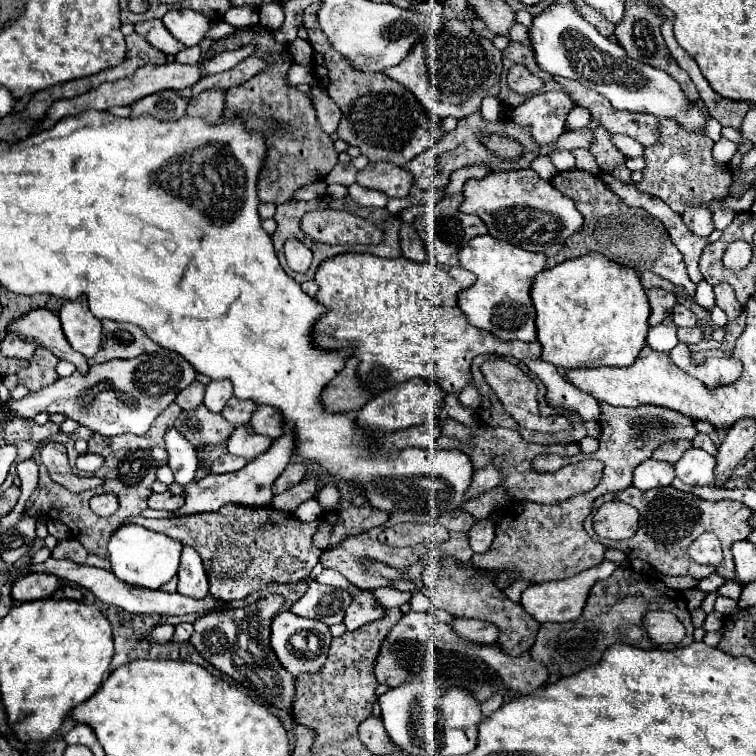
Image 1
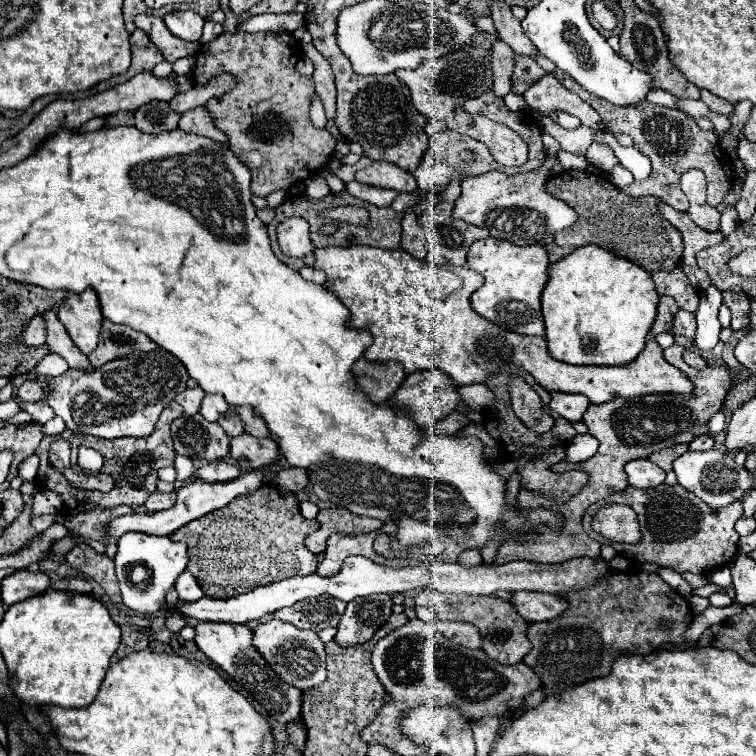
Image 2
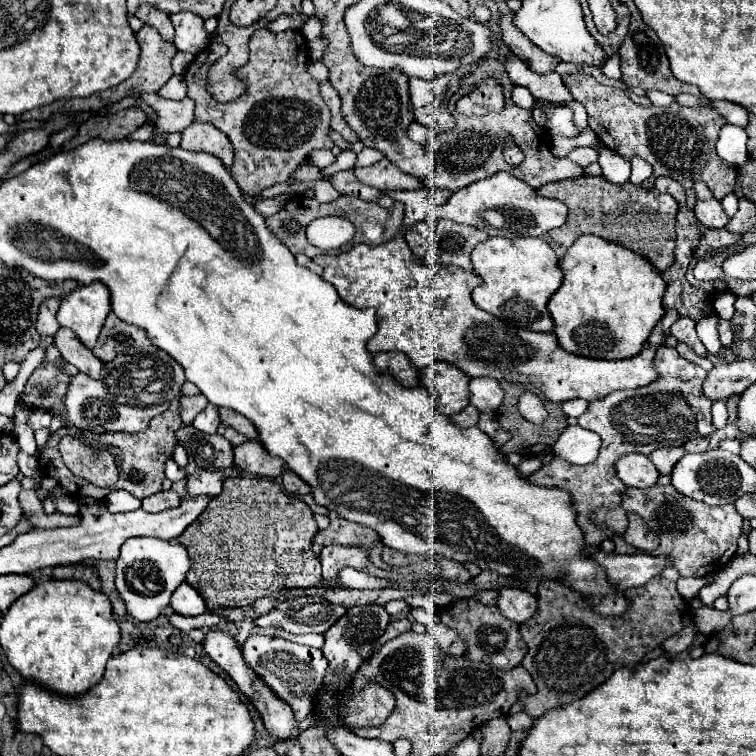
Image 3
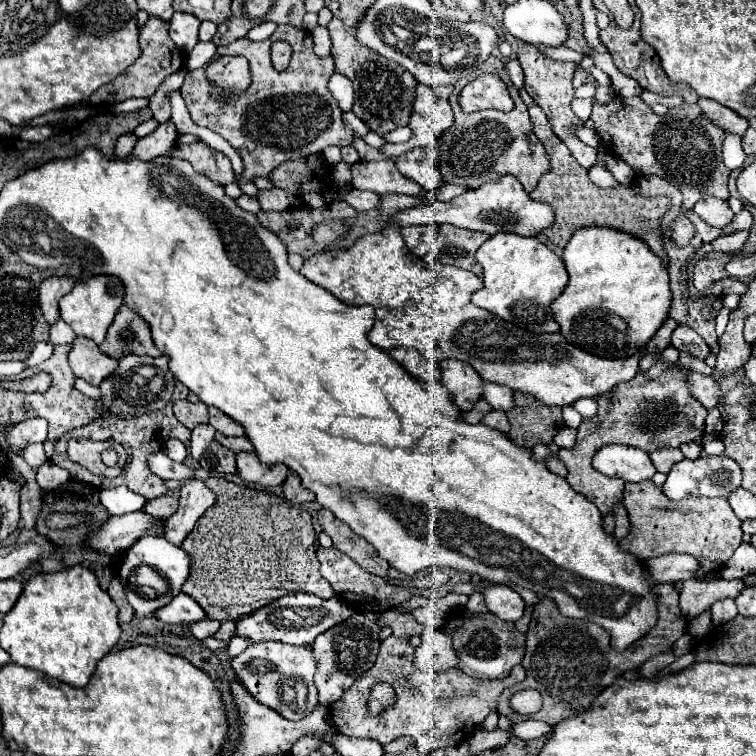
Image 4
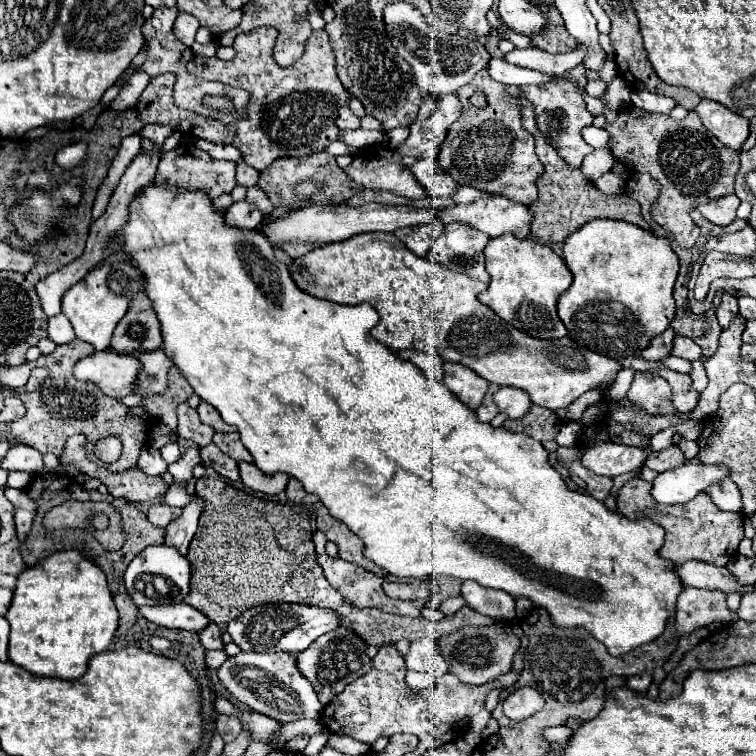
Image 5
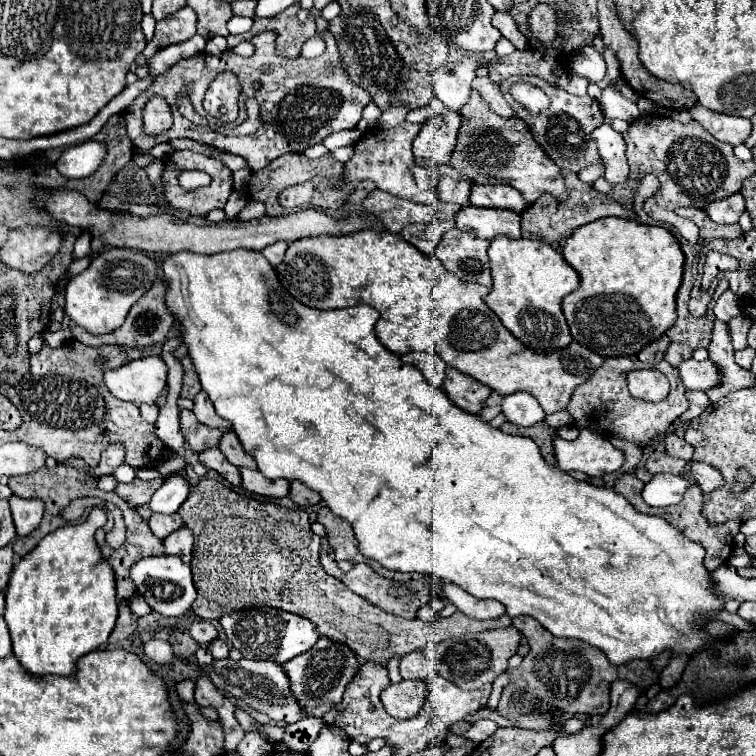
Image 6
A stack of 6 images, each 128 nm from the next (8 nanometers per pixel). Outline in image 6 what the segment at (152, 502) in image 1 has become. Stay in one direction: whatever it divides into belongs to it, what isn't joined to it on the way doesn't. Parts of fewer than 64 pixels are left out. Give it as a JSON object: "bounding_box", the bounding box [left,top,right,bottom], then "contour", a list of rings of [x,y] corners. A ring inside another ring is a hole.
{"bounding_box":[148,512,184,538],"contour":[[[178,512],[174,514],[168,514],[168,516],[160,516],[160,514],[152,514],[152,518],[148,520],[150,524],[150,530],[158,536],[158,538],[166,538],[168,534],[172,534],[176,528],[180,528],[184,522],[182,522],[182,516]]]}

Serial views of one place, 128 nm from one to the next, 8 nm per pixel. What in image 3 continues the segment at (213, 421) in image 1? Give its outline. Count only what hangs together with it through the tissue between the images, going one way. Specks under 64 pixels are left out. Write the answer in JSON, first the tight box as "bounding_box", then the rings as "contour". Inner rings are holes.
{"bounding_box":[176,424,232,470],"contour":[[[184,424],[176,430],[176,442],[184,446],[188,458],[204,470],[224,470],[232,466],[232,444],[218,434],[204,436],[196,432],[192,424]]]}

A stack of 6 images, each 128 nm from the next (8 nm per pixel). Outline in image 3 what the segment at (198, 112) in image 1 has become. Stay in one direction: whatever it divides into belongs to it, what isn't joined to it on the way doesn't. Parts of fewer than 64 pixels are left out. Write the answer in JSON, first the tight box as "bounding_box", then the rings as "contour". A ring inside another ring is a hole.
{"bounding_box":[180,122,232,168],"contour":[[[192,122],[188,128],[184,128],[182,132],[182,142],[180,146],[184,150],[200,150],[200,152],[208,152],[218,156],[228,168],[232,166],[232,144],[228,138],[222,136],[222,132],[218,128],[214,128],[212,124],[200,124],[200,122]]]}

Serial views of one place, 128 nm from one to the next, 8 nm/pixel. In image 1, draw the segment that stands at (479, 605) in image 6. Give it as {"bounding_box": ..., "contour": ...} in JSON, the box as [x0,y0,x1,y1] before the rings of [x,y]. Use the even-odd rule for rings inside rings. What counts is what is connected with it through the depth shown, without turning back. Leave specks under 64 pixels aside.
{"bounding_box":[520,560,618,624],"contour":[[[604,560],[604,564],[588,568],[588,570],[580,572],[580,574],[576,574],[572,578],[566,578],[566,580],[552,580],[552,582],[542,582],[542,584],[530,584],[522,592],[520,604],[540,624],[544,624],[544,622],[568,622],[568,620],[576,620],[576,616],[580,616],[580,612],[584,608],[584,600],[588,598],[588,592],[592,588],[592,584],[598,578],[608,578],[616,568],[618,568],[616,564]]]}

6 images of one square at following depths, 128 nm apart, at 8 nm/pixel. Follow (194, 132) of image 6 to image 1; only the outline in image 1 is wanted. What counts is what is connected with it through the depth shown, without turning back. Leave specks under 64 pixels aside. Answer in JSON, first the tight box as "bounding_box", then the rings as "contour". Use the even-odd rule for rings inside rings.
{"bounding_box":[212,28,338,206],"contour":[[[252,28],[238,30],[236,34],[226,36],[226,38],[222,40],[222,44],[216,44],[212,56],[214,56],[216,52],[234,50],[234,48],[240,48],[240,46],[246,46],[246,44],[256,44],[256,52],[254,52],[256,56],[266,56],[266,52],[270,52],[268,60],[274,62],[274,64],[270,66],[270,70],[256,74],[252,80],[244,82],[242,86],[234,86],[234,88],[226,90],[226,110],[224,110],[224,114],[228,114],[228,116],[232,116],[232,114],[242,114],[242,116],[244,116],[244,122],[254,126],[254,132],[268,132],[268,162],[266,162],[266,166],[264,166],[264,170],[262,170],[262,174],[260,174],[262,178],[260,178],[260,182],[258,182],[258,198],[260,198],[260,202],[272,202],[272,204],[278,206],[278,204],[290,202],[292,196],[294,196],[294,192],[296,192],[298,188],[308,186],[308,184],[316,182],[318,178],[322,178],[324,174],[328,174],[328,172],[336,166],[338,154],[336,154],[336,150],[334,150],[334,146],[332,146],[332,138],[320,128],[320,122],[318,122],[318,118],[316,118],[316,110],[314,110],[310,98],[308,98],[306,94],[302,94],[298,88],[290,88],[290,86],[286,84],[286,72],[288,72],[288,68],[290,68],[292,56],[290,56],[290,52],[288,52],[286,46],[276,44],[276,42],[272,40],[272,32],[270,32],[270,30],[268,30],[268,32],[256,32],[256,30],[252,32]],[[278,122],[280,122],[280,124],[288,124],[290,130],[286,130],[284,134],[272,132],[272,128],[274,128]]]}

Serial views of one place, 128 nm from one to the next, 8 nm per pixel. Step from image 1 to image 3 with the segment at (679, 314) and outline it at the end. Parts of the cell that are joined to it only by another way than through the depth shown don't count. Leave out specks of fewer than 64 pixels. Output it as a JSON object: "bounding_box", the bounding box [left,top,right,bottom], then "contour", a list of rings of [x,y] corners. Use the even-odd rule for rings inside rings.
{"bounding_box":[670,316,706,356],"contour":[[[680,316],[674,324],[672,324],[672,328],[670,328],[670,334],[678,340],[678,342],[686,342],[696,354],[700,354],[700,356],[706,356],[706,348],[702,346],[702,342],[698,340],[698,336],[696,336],[696,322],[692,320],[692,318],[686,318],[686,316]]]}

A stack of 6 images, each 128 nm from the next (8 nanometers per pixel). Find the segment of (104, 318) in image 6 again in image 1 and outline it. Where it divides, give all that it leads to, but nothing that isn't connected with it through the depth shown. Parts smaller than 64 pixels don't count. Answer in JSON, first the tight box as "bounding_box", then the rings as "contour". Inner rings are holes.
{"bounding_box":[58,296,102,358],"contour":[[[80,296],[74,302],[64,302],[58,316],[70,346],[88,358],[94,356],[102,344],[102,324],[92,316],[88,298]]]}

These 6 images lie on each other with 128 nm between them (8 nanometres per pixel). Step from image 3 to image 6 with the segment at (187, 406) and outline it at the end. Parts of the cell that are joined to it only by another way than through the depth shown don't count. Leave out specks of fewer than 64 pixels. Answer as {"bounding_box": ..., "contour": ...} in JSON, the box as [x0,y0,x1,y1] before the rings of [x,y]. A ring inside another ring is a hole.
{"bounding_box":[180,410,224,452],"contour":[[[180,410],[180,428],[194,452],[202,452],[206,448],[218,446],[218,440],[224,434],[224,430],[216,430],[200,424],[192,410]]]}

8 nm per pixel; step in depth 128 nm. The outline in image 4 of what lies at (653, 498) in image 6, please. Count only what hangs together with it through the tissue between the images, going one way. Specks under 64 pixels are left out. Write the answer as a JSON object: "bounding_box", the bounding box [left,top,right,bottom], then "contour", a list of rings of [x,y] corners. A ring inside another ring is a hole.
{"bounding_box":[664,456,742,500],"contour":[[[700,456],[694,460],[684,458],[682,462],[674,464],[668,472],[668,480],[664,482],[664,494],[672,500],[680,500],[684,496],[710,496],[710,498],[728,498],[736,488],[742,484],[742,470],[740,466],[728,456]]]}

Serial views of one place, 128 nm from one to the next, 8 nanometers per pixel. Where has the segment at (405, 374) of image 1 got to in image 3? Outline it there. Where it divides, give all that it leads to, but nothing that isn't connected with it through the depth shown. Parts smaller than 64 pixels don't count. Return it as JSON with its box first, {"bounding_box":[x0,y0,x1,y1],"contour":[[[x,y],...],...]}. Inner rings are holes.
{"bounding_box":[322,234,658,402],"contour":[[[398,234],[394,240],[368,246],[356,244],[348,252],[324,254],[322,278],[330,282],[340,298],[354,308],[374,308],[378,332],[368,342],[368,352],[404,352],[414,368],[426,368],[434,360],[460,368],[470,378],[494,378],[518,384],[532,384],[544,392],[550,402],[584,398],[600,400],[614,390],[636,390],[658,380],[654,368],[656,348],[646,344],[640,354],[628,360],[592,360],[564,352],[554,332],[532,332],[510,328],[496,316],[476,308],[470,294],[482,284],[474,272],[458,266],[426,264],[414,256]]]}

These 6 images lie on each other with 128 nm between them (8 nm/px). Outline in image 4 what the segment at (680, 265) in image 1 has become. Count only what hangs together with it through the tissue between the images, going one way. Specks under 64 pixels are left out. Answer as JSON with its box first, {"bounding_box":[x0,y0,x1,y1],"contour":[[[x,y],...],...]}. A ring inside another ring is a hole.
{"bounding_box":[520,90,670,264],"contour":[[[526,90],[520,92],[520,98],[528,106],[530,120],[534,124],[534,132],[540,138],[541,143],[544,144],[545,151],[550,156],[550,162],[552,162],[552,170],[540,178],[536,190],[530,194],[532,200],[546,202],[556,212],[556,222],[550,228],[546,228],[542,234],[552,244],[564,248],[568,244],[568,240],[572,238],[572,234],[580,228],[600,226],[600,228],[622,230],[622,232],[632,234],[638,240],[642,240],[662,260],[662,264],[666,264],[668,256],[664,252],[664,242],[662,242],[662,218],[668,212],[670,198],[666,198],[666,196],[656,196],[656,198],[648,196],[646,198],[646,196],[640,196],[640,194],[632,192],[632,186],[622,186],[622,184],[612,186],[612,188],[598,188],[588,178],[588,172],[572,160],[569,150],[552,132],[552,126],[548,124],[548,118],[538,108],[538,104],[526,94]]]}

